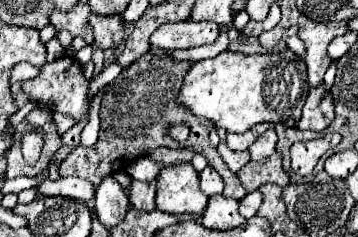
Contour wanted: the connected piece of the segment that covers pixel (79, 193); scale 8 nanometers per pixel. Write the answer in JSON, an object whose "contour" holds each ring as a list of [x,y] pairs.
{"contour":[[[47,178],[35,186],[35,192],[37,196],[67,196],[73,200],[89,202],[95,194],[95,188],[91,186],[91,182],[85,182],[81,178],[59,178],[55,182]]]}

